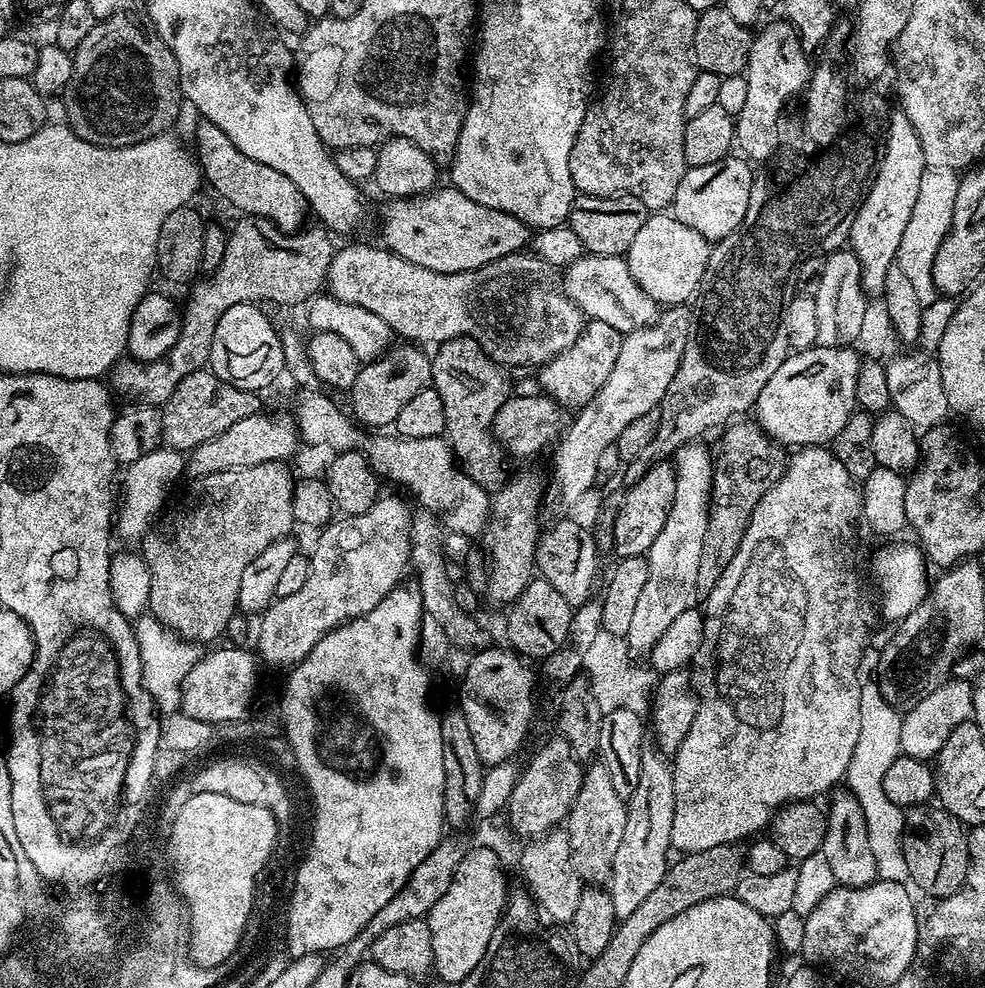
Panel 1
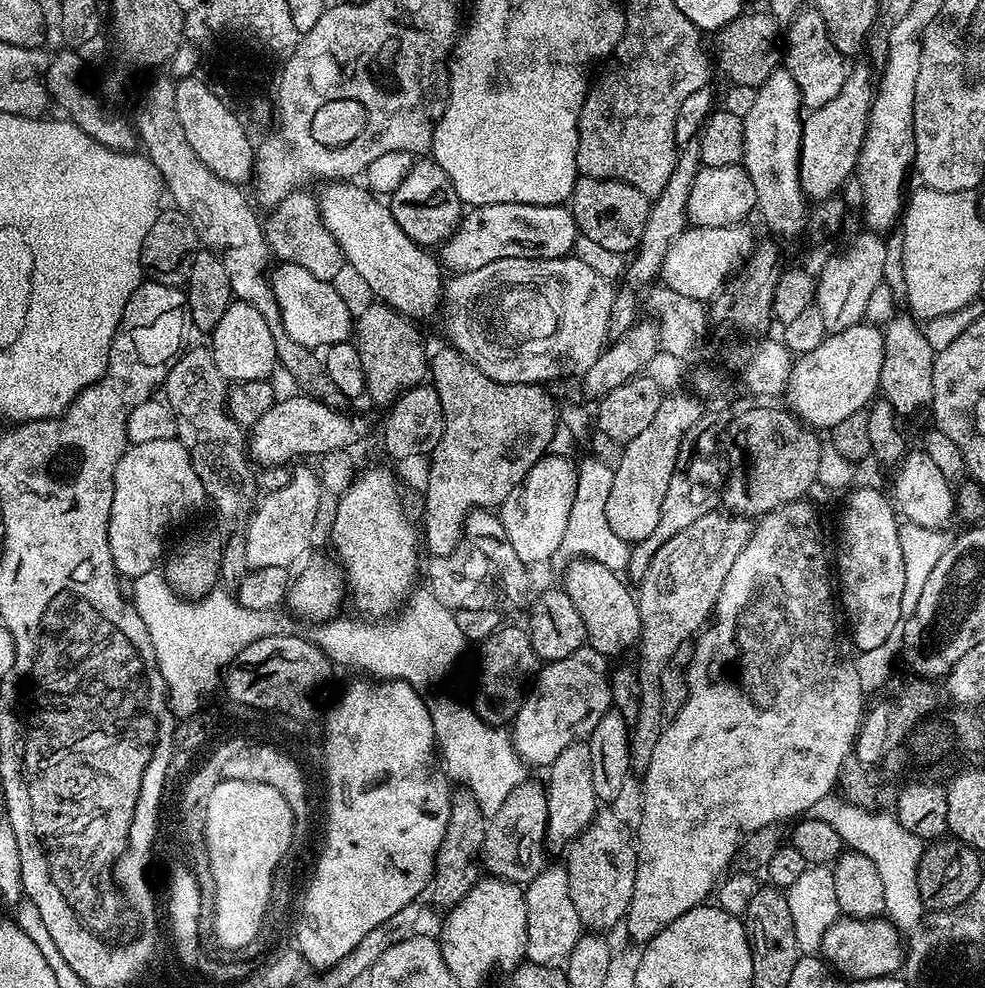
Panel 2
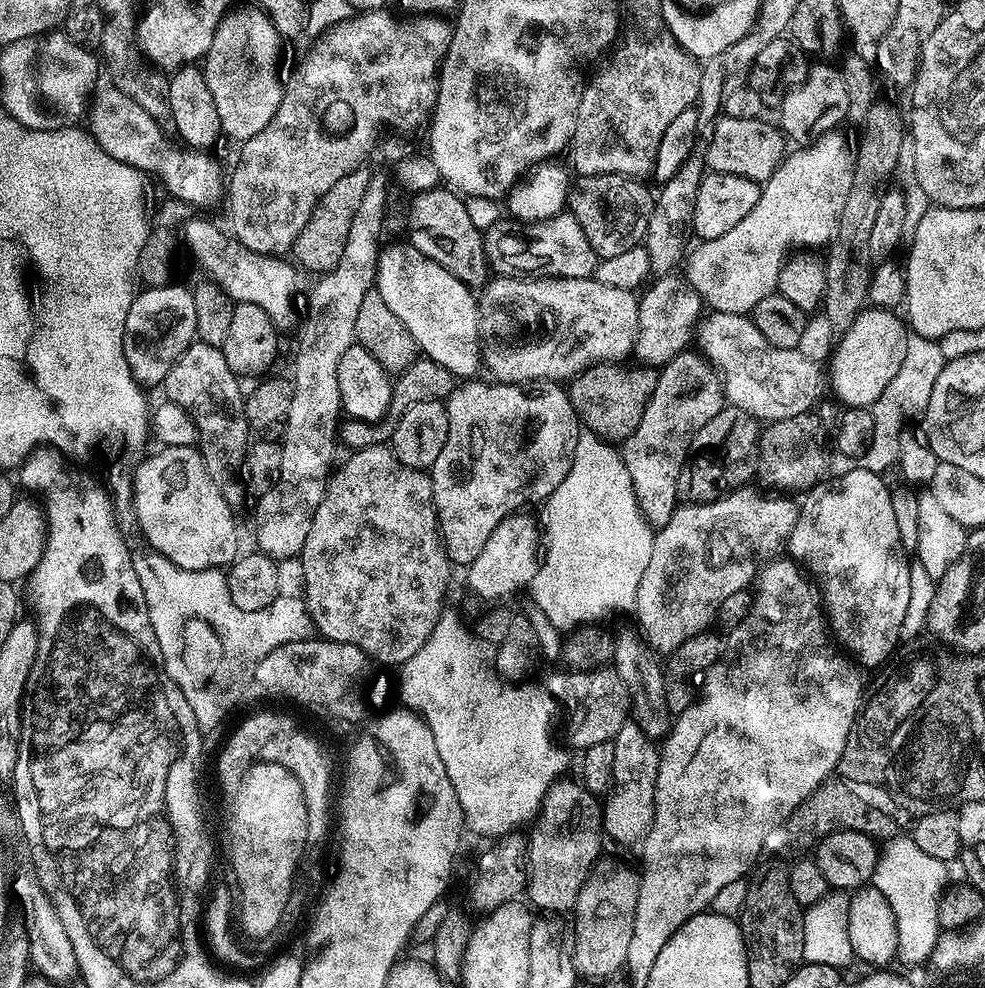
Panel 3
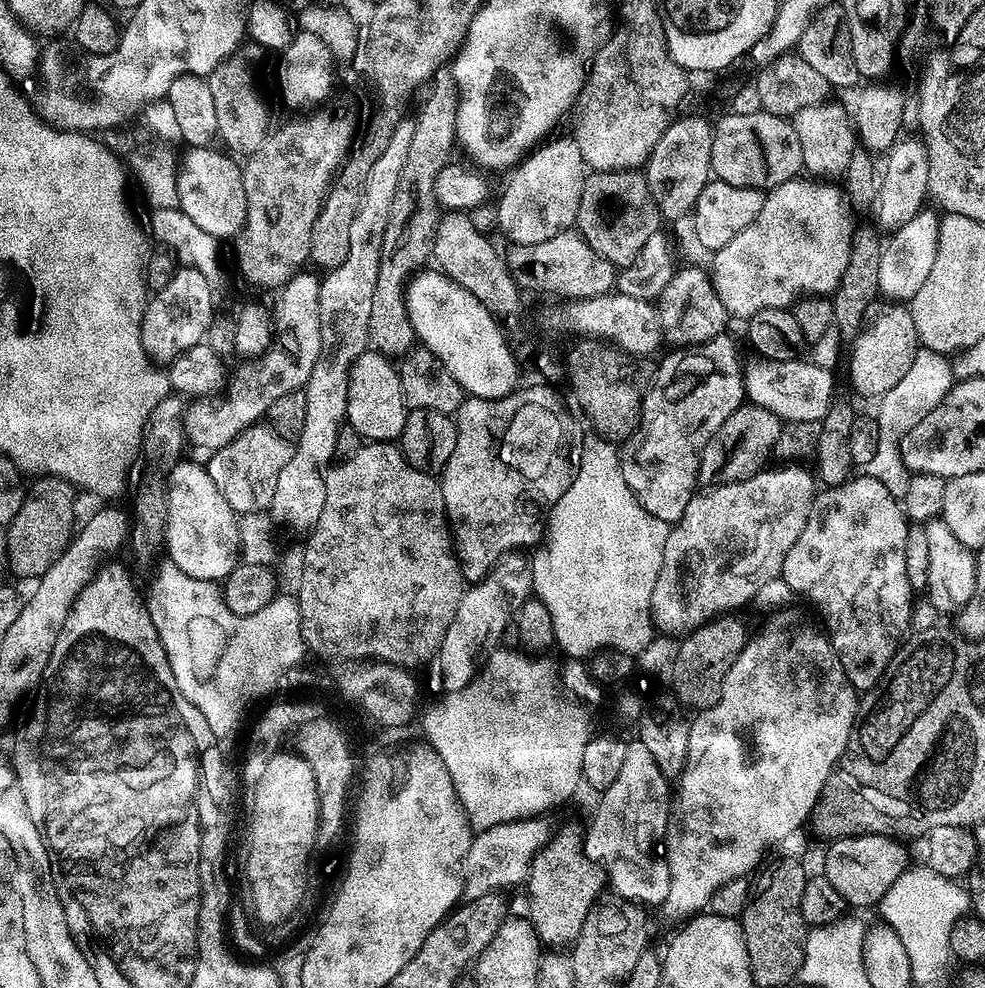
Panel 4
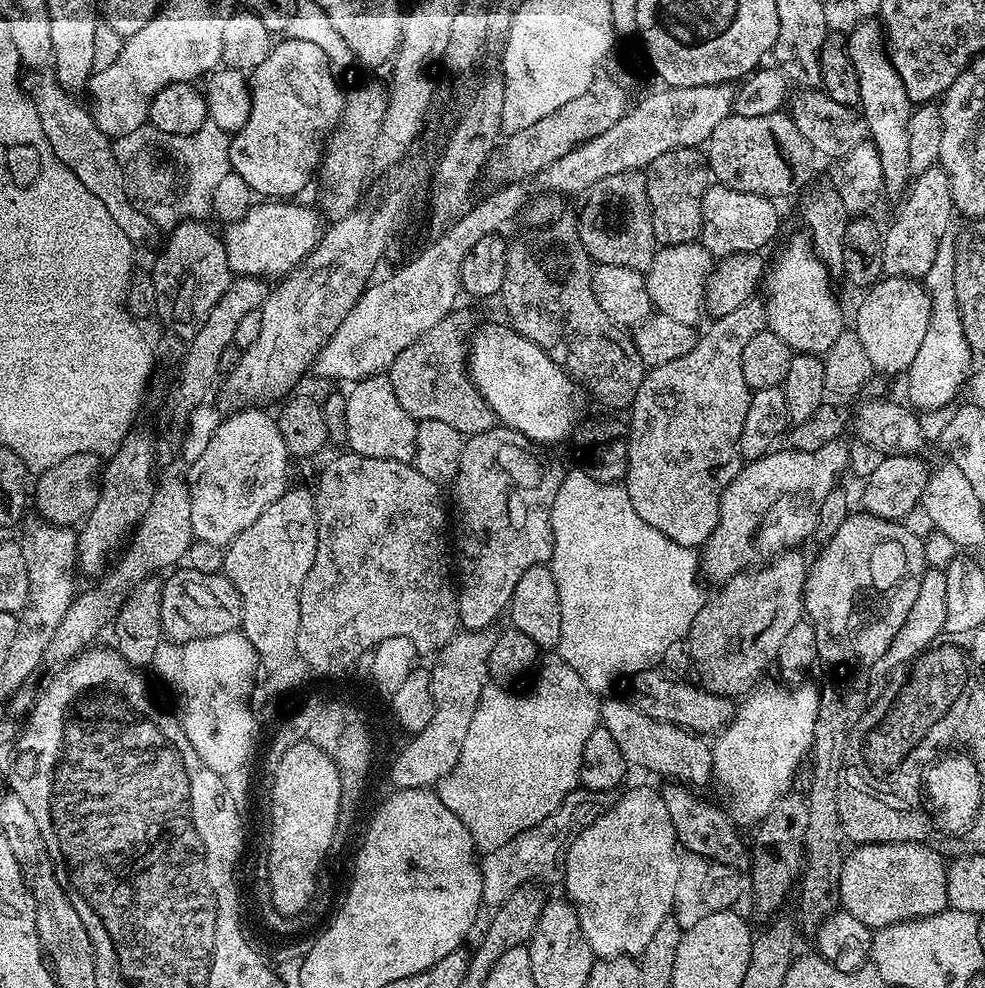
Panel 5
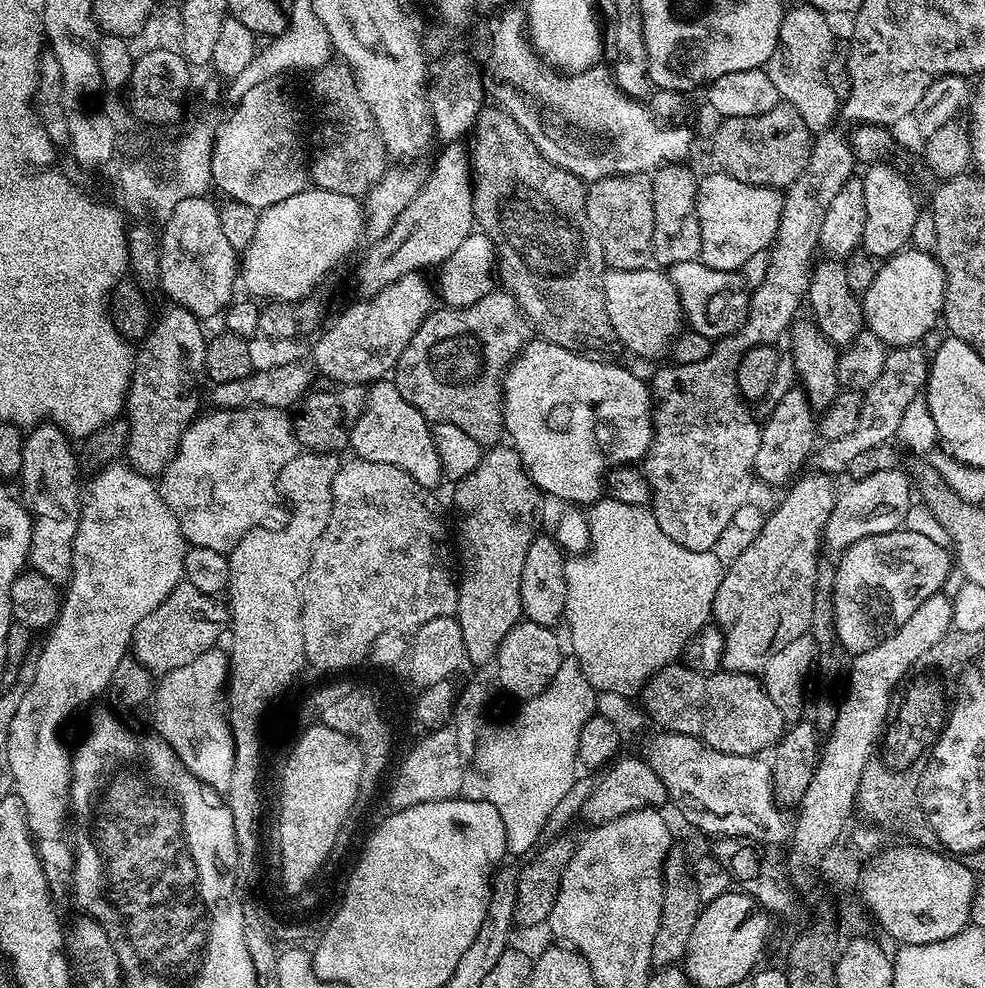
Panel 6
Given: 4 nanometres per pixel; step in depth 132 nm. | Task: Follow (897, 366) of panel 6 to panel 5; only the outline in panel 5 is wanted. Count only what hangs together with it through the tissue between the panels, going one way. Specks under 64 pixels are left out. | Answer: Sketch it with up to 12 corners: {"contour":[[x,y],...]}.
{"contour":[[849,445],[773,450],[720,499],[702,572],[723,582],[815,537]]}

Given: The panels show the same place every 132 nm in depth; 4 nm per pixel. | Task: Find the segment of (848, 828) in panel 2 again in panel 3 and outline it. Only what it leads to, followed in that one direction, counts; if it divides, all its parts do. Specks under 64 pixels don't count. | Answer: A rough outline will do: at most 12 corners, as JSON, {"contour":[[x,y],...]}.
{"contour":[[891,837],[871,883],[898,926],[896,960],[923,965],[942,933],[949,865]]}

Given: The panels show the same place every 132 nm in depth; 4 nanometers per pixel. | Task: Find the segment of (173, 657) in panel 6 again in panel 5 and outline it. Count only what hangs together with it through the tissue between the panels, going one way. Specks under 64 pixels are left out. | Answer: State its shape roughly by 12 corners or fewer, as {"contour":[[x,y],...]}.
{"contour":[[177,567],[164,580],[160,626],[184,644],[240,628],[227,576]]}

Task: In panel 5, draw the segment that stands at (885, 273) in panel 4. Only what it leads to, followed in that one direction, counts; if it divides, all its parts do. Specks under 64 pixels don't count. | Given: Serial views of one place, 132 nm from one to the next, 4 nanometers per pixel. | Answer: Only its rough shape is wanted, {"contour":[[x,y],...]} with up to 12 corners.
{"contour":[[939,166],[915,173],[883,233],[883,271],[919,279],[950,232]]}

